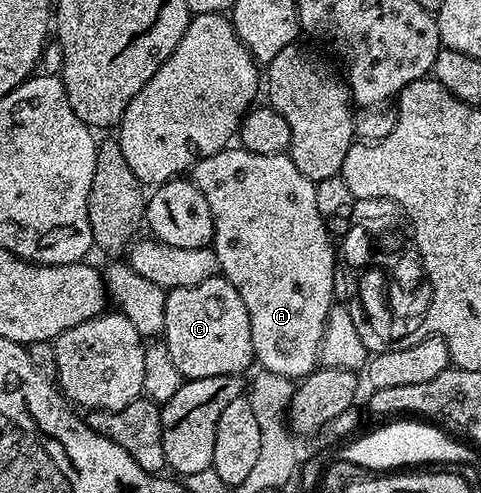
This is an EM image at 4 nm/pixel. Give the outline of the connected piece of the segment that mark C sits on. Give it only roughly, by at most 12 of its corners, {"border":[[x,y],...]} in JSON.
{"border":[[225,277],[167,291],[165,345],[183,380],[255,362]]}

